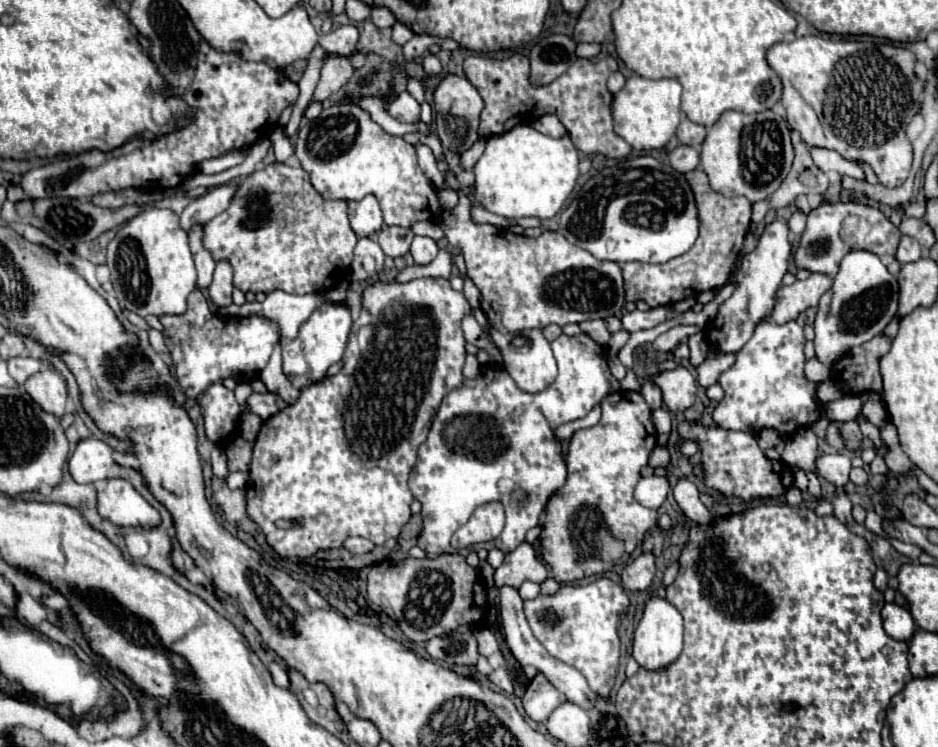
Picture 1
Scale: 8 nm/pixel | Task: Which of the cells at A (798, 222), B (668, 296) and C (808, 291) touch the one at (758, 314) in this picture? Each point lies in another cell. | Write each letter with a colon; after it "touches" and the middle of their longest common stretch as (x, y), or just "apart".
A: touches (789, 228)
B: touches (734, 269)
C: touches (774, 301)

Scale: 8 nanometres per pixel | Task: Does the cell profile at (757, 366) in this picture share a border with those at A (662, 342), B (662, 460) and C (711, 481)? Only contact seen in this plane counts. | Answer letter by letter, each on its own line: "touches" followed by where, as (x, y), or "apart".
A: apart
B: apart
C: touches (735, 430)

